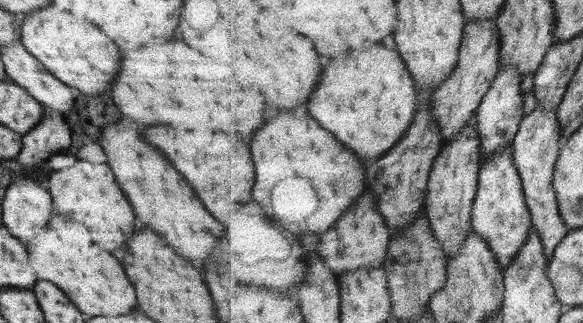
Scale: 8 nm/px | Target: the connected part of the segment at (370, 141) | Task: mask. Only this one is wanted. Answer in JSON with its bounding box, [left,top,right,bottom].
[307,46,419,163]

